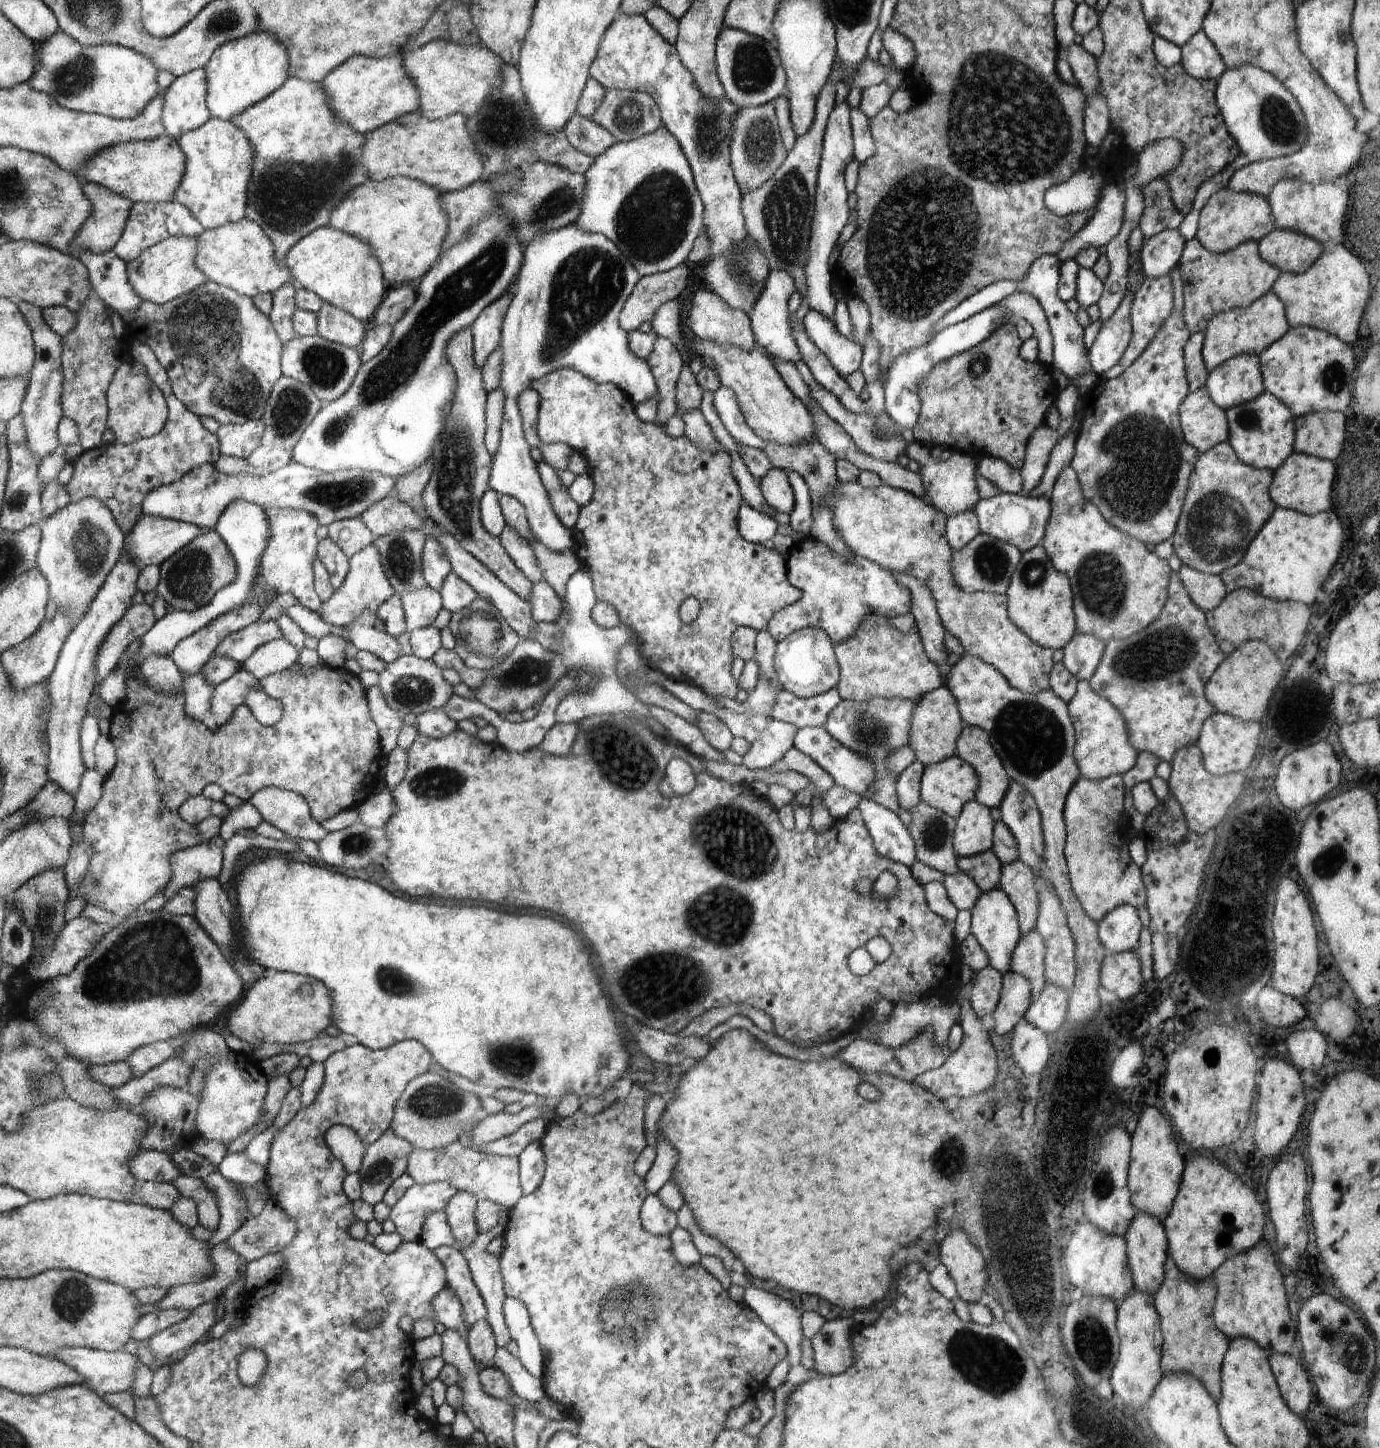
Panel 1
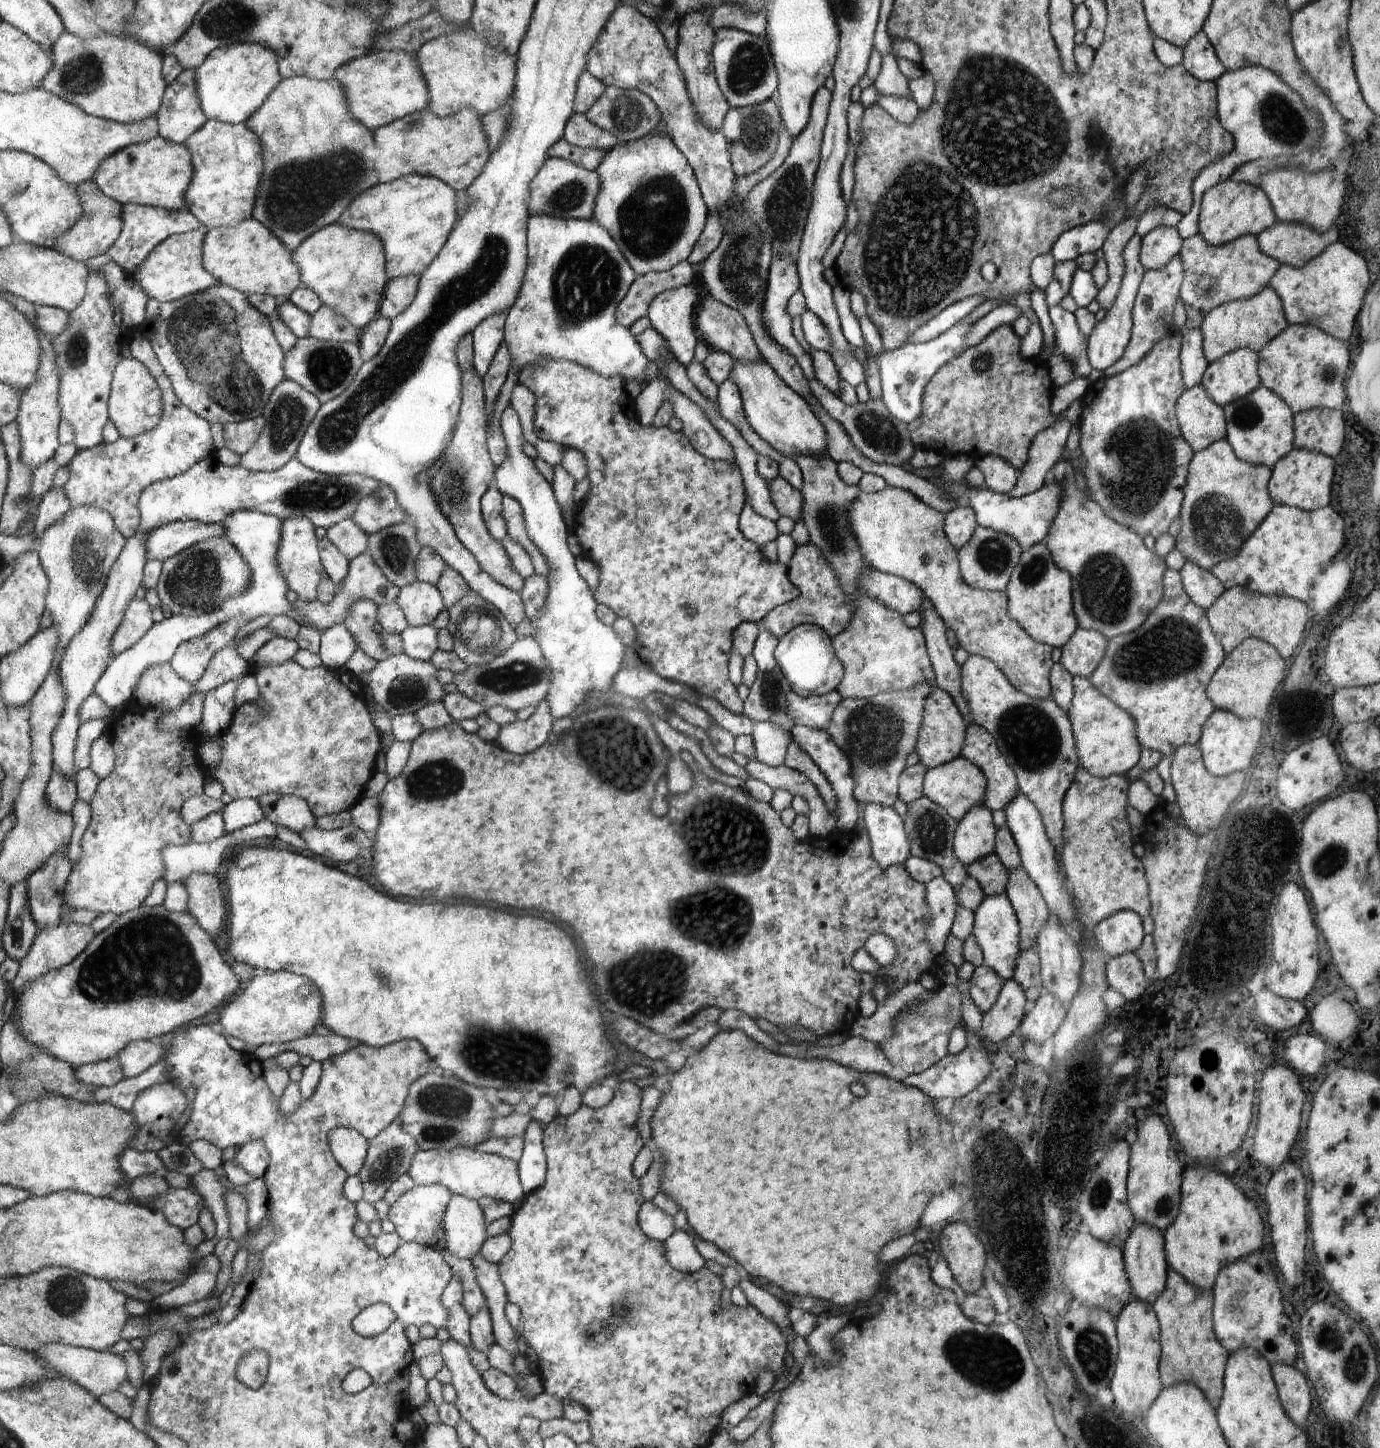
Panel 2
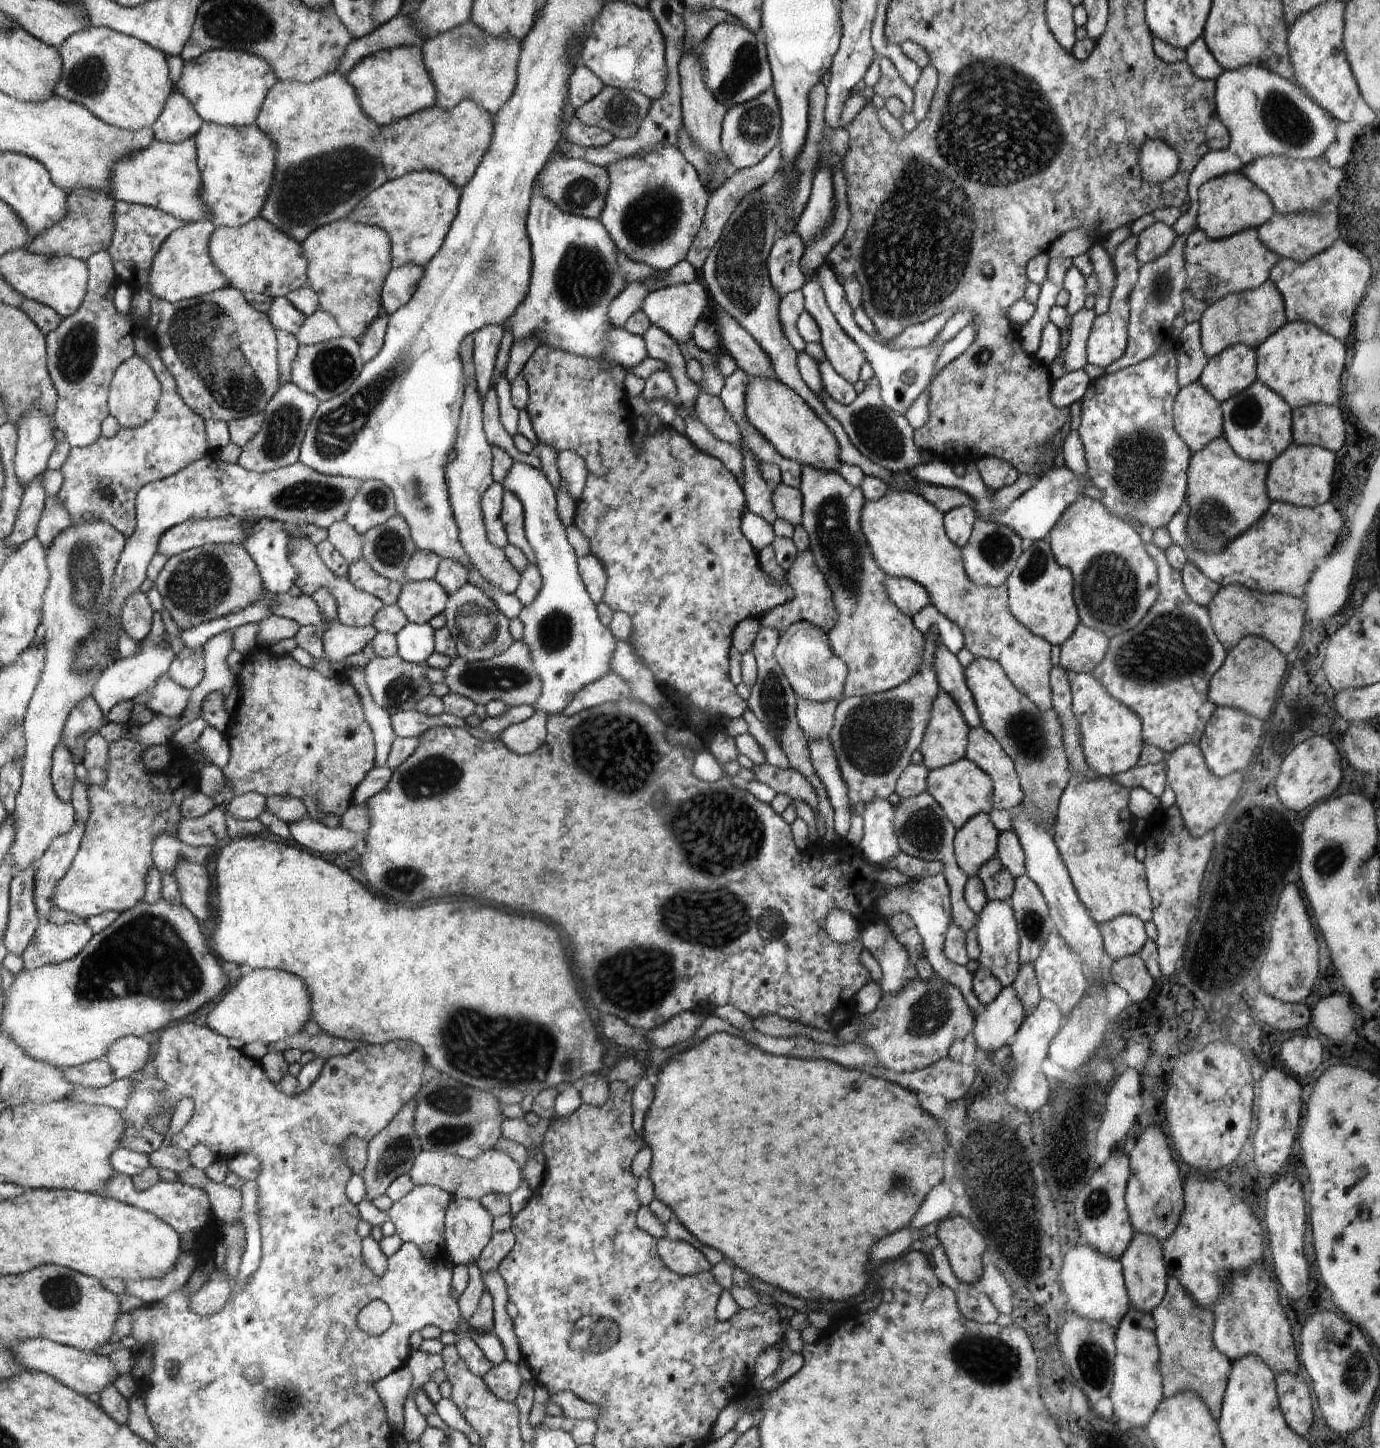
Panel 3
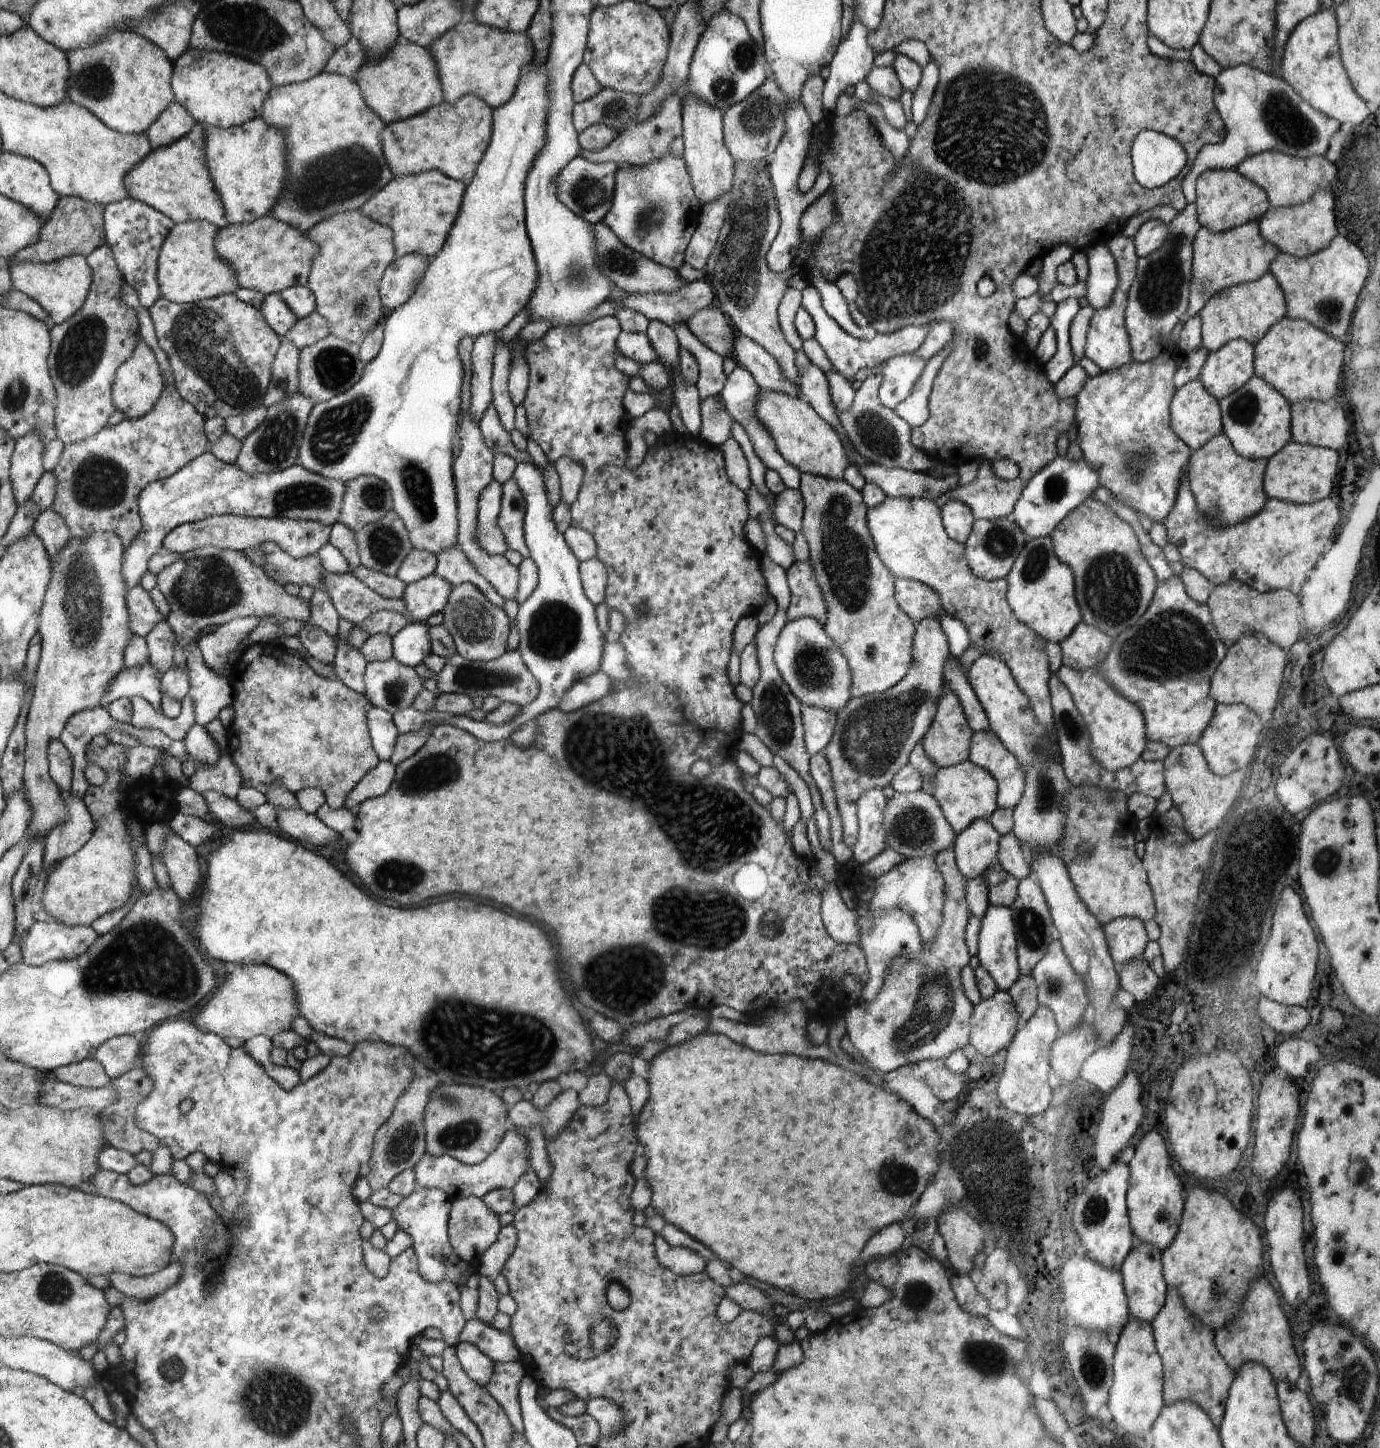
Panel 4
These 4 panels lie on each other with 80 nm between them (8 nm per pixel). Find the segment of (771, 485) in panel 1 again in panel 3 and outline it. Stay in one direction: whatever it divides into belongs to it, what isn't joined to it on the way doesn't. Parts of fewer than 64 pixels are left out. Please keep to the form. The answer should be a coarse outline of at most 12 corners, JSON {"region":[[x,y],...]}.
{"region":[[778,484],[771,495],[777,519],[798,527],[801,491]]}

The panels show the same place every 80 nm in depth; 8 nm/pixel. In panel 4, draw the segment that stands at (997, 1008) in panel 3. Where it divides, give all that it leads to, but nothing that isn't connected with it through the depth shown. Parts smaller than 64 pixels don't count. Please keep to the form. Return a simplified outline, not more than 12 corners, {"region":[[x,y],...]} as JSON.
{"region":[[1008,991],[973,1007],[969,1043],[991,1057],[1012,1042],[1019,1014]]}

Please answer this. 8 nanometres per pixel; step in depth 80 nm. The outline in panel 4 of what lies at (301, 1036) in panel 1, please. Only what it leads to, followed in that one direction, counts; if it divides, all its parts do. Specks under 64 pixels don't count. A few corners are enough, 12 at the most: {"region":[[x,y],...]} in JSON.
{"region":[[270,966],[227,974],[192,1019],[218,1037],[272,1039],[299,1016]]}

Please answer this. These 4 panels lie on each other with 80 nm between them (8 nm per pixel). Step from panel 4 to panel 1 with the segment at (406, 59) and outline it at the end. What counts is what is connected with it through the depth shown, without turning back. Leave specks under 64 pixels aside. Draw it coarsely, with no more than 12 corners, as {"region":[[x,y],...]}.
{"region":[[402,53],[354,55],[321,80],[366,134],[420,108]]}

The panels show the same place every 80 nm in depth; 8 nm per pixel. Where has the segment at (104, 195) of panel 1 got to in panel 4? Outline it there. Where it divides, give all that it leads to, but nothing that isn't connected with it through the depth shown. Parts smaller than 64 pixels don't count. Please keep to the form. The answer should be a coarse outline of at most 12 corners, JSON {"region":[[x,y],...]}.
{"region":[[62,196],[39,240],[11,263],[88,257],[106,240],[103,204]]}

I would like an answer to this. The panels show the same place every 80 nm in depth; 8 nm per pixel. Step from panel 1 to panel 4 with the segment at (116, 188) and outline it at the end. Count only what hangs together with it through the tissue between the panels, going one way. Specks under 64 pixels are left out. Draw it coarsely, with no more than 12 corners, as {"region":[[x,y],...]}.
{"region":[[200,123],[127,173],[129,198],[175,223],[227,227]]}

